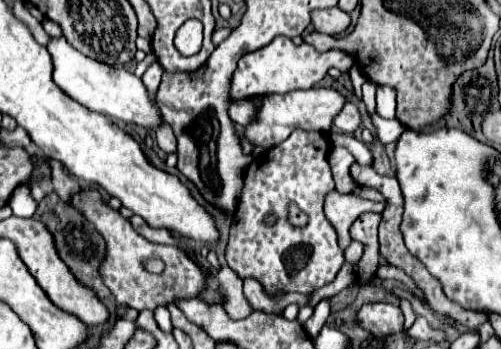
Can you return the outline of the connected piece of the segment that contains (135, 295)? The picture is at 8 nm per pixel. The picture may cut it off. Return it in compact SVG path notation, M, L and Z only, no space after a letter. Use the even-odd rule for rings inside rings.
M84 188L72 194L70 204L82 212L82 216L96 228L96 232L106 240L106 256L98 268L104 284L114 294L118 304L132 306L136 310L154 310L156 306L166 306L176 298L196 298L200 290L204 290L206 274L204 270L180 248L154 244L142 238L120 212L112 210L104 200L98 188ZM142 258L160 258L166 262L166 270L162 274L150 274L142 266Z

